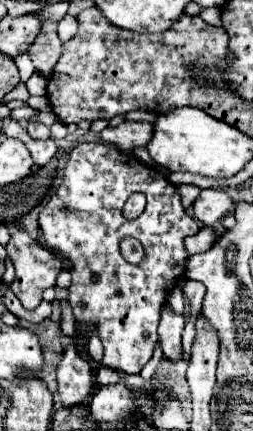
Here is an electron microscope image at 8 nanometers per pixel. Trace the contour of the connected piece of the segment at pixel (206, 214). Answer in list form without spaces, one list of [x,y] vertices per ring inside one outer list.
[[[203,189],[193,203],[193,213],[203,225],[213,225],[215,221],[221,221],[233,207],[231,197],[223,189]]]

